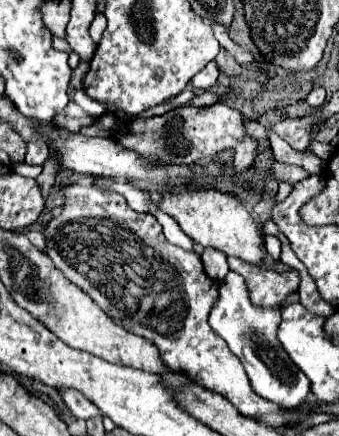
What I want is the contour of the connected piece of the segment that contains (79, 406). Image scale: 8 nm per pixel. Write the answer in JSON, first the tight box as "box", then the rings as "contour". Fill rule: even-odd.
{"box":[56,388,100,418],"contour":[[[56,388],[62,396],[62,402],[70,408],[74,418],[94,418],[94,414],[100,414],[100,410],[96,406],[92,406],[92,402],[88,398],[84,398],[80,392],[76,390],[68,390],[68,388]]]}

